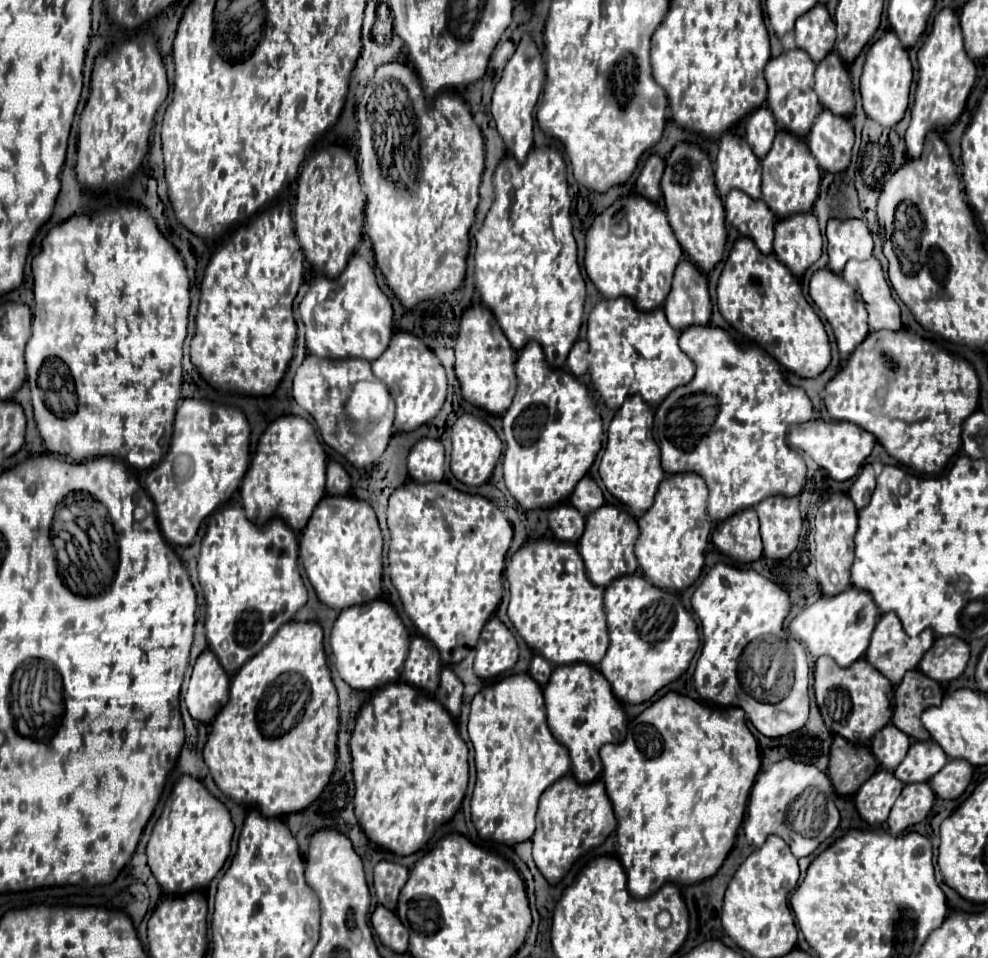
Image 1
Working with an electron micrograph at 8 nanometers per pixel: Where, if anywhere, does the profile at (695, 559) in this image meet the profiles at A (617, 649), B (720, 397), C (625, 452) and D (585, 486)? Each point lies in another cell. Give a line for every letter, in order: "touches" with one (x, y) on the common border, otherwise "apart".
A: touches (656, 584)
B: touches (706, 487)
C: touches (654, 498)
D: apart

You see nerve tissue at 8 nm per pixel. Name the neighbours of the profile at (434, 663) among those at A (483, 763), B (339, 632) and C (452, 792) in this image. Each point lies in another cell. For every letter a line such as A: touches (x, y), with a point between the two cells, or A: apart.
A: apart
B: touches (406, 657)
C: touches (417, 686)

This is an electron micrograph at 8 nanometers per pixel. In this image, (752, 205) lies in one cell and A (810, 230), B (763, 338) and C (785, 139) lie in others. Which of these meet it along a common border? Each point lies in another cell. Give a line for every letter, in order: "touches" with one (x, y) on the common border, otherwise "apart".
A: touches (774, 235)
B: touches (756, 244)
C: touches (769, 207)

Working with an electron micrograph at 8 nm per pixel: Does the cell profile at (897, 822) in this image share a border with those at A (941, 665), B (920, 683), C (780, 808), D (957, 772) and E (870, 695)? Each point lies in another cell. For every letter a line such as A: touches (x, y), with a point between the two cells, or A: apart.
A: apart
B: apart
C: apart
D: touches (932, 789)
E: apart

